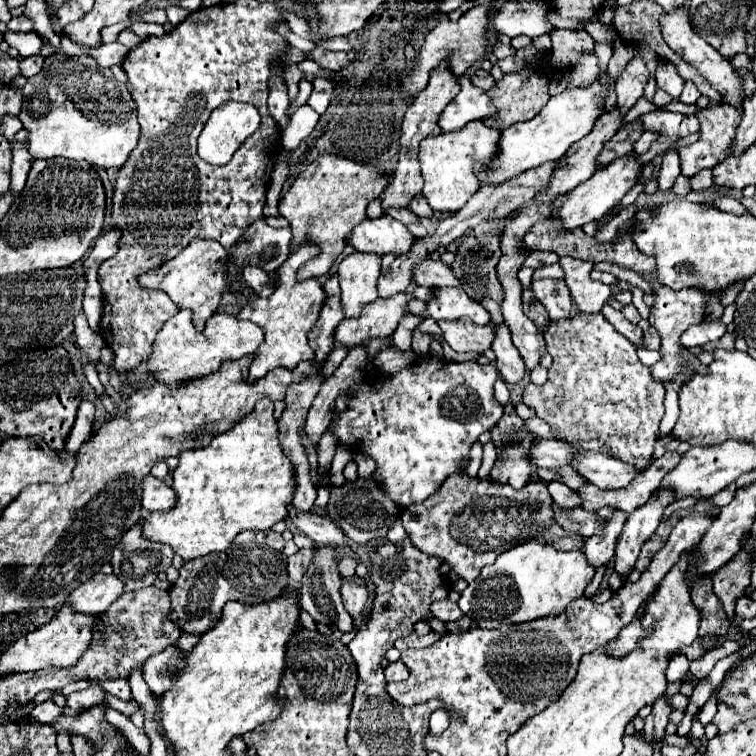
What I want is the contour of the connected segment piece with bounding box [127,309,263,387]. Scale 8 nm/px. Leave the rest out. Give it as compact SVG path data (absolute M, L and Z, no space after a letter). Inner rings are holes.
M185 309L173 315L163 325L153 343L153 353L147 359L147 363L141 363L139 367L135 367L135 371L127 373L127 385L135 385L139 381L145 381L147 377L153 377L155 381L167 387L181 387L189 379L207 377L219 371L219 367L225 361L235 361L249 353L255 353L261 341L263 341L261 327L257 327L251 321L237 321L233 315L227 313L213 315L211 319L207 319L205 329L197 331L195 325L191 323L191 311Z

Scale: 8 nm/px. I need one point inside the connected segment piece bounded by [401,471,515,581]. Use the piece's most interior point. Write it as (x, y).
(448, 527)

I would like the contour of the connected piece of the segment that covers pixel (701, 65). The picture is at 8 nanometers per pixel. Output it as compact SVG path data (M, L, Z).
M677 7L677 9L673 9L673 13L663 13L659 23L661 23L661 35L663 35L665 43L667 43L685 63L693 65L693 67L711 83L711 87L723 95L725 103L729 103L729 105L733 105L733 107L741 107L741 105L743 105L743 95L741 95L743 81L737 77L737 73L735 73L735 69L731 67L731 63L729 63L725 57L721 57L705 39L701 39L701 37L693 31L693 27L691 27L691 23L689 23L687 11L685 11L683 7Z

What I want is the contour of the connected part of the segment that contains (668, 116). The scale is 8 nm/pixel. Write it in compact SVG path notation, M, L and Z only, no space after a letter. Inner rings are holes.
M651 111L637 117L645 131L657 133L661 137L685 137L699 131L699 121L695 115L681 115L671 111Z

